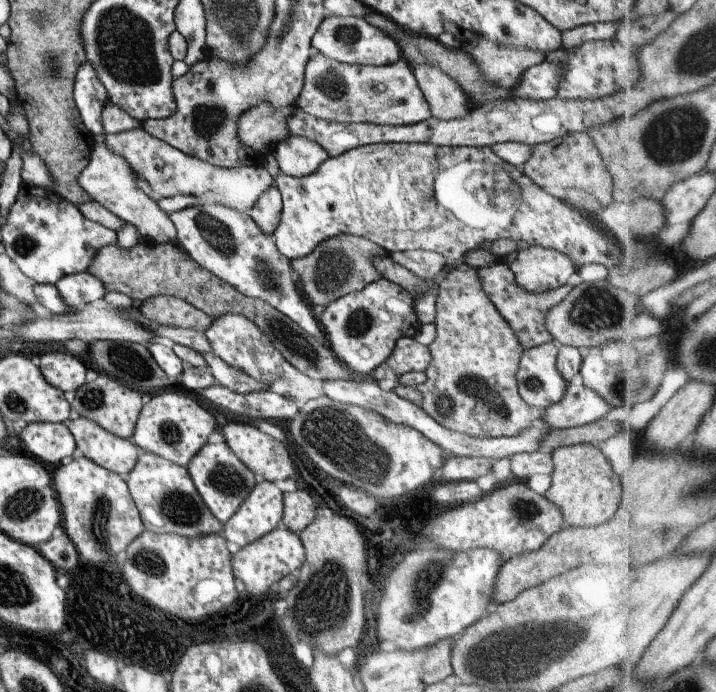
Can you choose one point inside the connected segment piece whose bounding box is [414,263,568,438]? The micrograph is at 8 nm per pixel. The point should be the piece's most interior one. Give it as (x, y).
(480, 381)

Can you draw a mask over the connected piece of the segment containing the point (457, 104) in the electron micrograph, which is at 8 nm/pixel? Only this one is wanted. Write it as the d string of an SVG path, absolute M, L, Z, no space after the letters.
M415 65L412 71L416 77L419 89L422 91L424 98L431 110L431 116L441 121L452 119L462 119L469 110L469 96L458 86L455 80L452 80L447 73L432 65Z

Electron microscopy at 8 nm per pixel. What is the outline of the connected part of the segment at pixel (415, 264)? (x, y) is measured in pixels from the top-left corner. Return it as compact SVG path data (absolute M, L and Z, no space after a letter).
M394 251L390 255L398 264L427 281L432 281L446 265L454 262L436 251Z

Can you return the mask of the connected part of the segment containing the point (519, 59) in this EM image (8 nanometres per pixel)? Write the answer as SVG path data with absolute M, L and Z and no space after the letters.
M474 38L463 46L493 87L511 91L515 90L520 75L532 65L540 64L546 55L532 49L497 45L482 38Z

